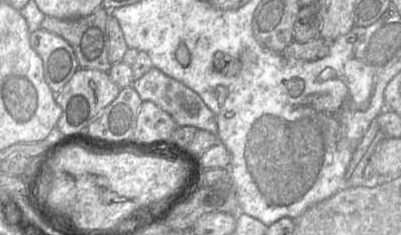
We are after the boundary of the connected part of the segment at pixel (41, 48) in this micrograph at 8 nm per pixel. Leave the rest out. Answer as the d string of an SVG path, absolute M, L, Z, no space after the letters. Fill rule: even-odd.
M41 28L30 33L30 45L42 59L47 85L58 94L79 69L72 47L61 36Z

